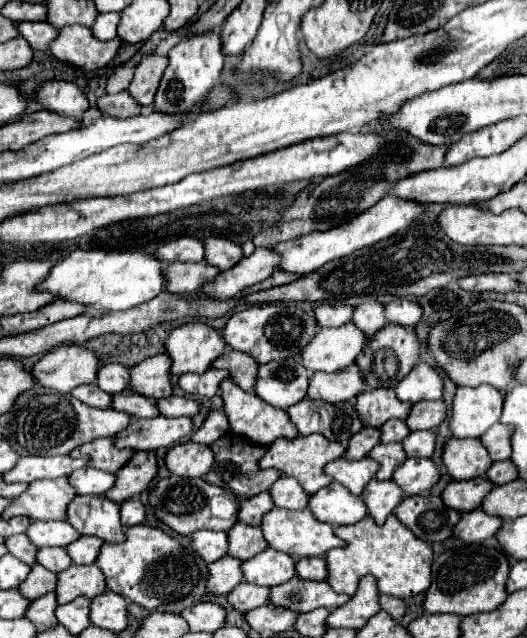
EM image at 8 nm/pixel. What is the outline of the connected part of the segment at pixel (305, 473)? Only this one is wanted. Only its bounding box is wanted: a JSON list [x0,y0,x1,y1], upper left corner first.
[260,435,346,495]

